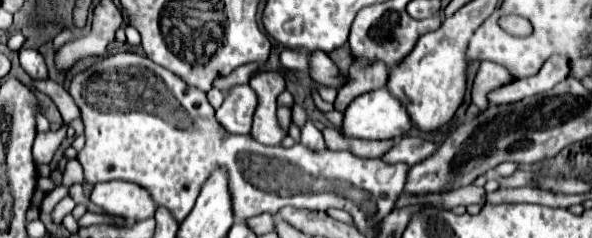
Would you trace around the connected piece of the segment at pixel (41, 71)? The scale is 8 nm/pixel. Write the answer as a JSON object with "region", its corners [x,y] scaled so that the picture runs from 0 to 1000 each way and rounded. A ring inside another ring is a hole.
{"region":[[[35,197],[32,206],[32,256],[35,256],[35,282],[46,298],[46,315],[52,332],[76,332],[79,324],[76,248],[73,248],[73,231],[63,206]]]}

